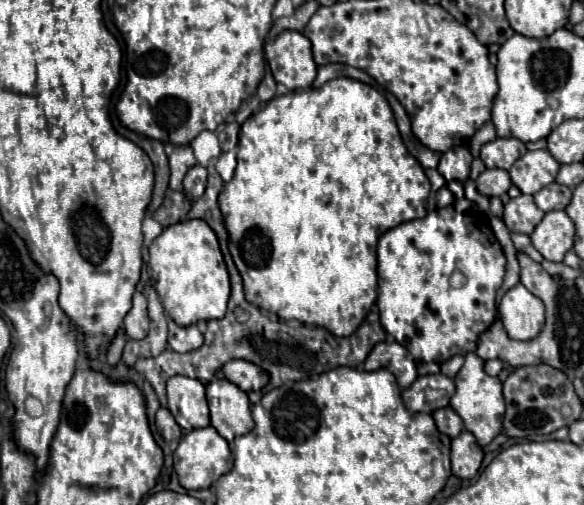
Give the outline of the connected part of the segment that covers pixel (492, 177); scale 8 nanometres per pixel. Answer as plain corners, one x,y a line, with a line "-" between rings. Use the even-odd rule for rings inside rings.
484,170
478,180
476,180
478,192
492,198
492,196
502,196
508,192
508,188
512,186
510,176
506,170

